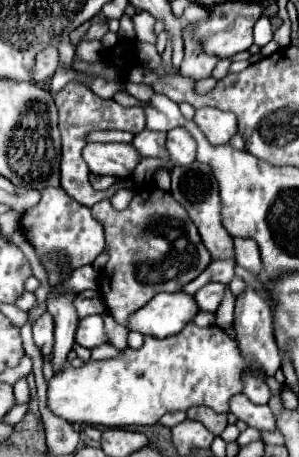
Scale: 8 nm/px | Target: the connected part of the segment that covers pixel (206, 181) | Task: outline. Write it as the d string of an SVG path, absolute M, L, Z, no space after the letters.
M192 162L190 166L176 166L172 170L172 190L170 190L170 194L174 194L174 198L190 214L192 222L196 224L196 228L202 236L202 244L210 252L212 260L236 260L236 256L234 256L234 238L222 226L218 180L216 180L214 172L210 170L210 166L202 164L202 162Z

